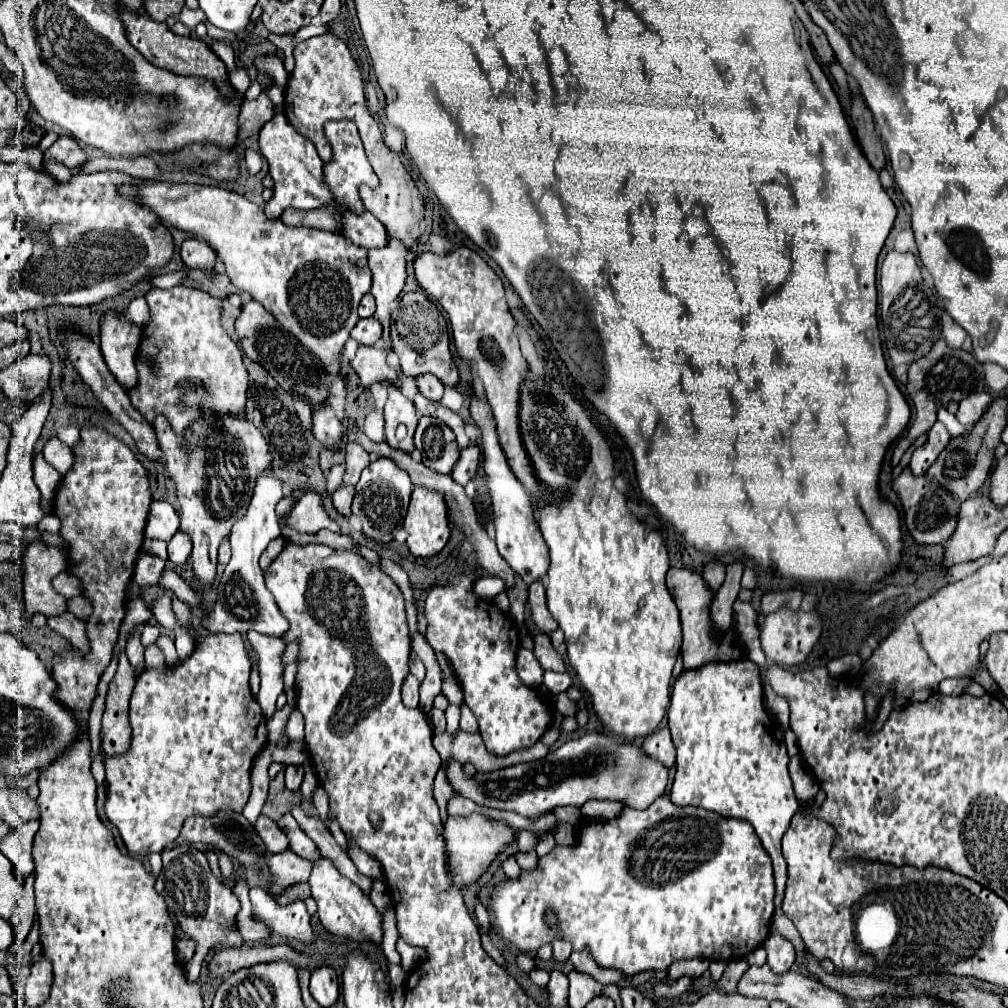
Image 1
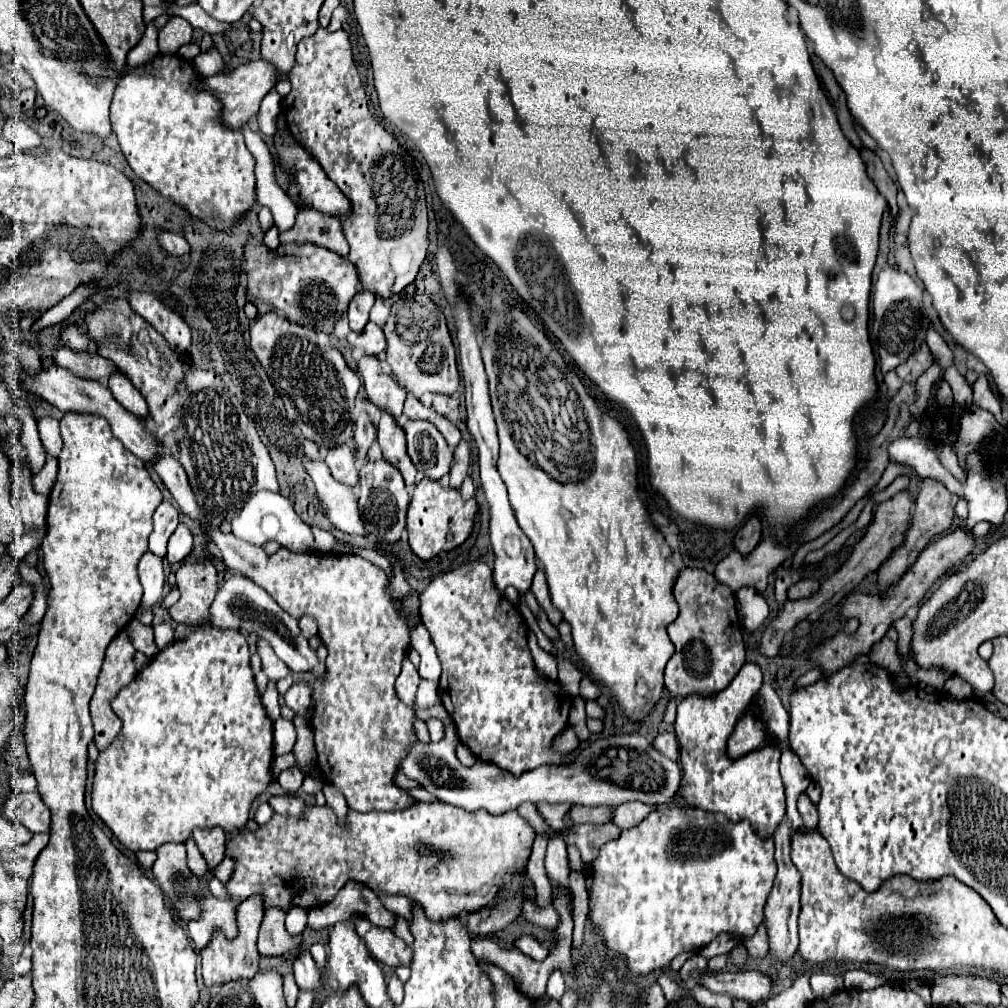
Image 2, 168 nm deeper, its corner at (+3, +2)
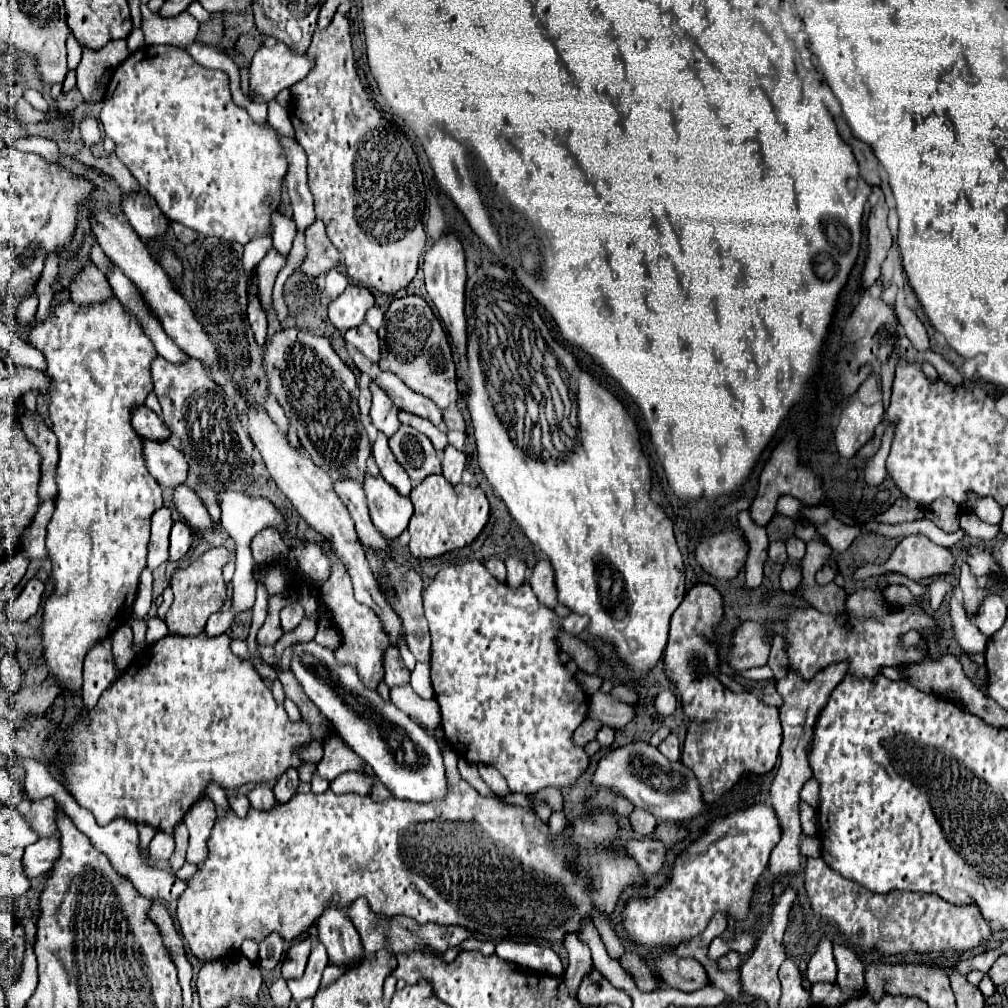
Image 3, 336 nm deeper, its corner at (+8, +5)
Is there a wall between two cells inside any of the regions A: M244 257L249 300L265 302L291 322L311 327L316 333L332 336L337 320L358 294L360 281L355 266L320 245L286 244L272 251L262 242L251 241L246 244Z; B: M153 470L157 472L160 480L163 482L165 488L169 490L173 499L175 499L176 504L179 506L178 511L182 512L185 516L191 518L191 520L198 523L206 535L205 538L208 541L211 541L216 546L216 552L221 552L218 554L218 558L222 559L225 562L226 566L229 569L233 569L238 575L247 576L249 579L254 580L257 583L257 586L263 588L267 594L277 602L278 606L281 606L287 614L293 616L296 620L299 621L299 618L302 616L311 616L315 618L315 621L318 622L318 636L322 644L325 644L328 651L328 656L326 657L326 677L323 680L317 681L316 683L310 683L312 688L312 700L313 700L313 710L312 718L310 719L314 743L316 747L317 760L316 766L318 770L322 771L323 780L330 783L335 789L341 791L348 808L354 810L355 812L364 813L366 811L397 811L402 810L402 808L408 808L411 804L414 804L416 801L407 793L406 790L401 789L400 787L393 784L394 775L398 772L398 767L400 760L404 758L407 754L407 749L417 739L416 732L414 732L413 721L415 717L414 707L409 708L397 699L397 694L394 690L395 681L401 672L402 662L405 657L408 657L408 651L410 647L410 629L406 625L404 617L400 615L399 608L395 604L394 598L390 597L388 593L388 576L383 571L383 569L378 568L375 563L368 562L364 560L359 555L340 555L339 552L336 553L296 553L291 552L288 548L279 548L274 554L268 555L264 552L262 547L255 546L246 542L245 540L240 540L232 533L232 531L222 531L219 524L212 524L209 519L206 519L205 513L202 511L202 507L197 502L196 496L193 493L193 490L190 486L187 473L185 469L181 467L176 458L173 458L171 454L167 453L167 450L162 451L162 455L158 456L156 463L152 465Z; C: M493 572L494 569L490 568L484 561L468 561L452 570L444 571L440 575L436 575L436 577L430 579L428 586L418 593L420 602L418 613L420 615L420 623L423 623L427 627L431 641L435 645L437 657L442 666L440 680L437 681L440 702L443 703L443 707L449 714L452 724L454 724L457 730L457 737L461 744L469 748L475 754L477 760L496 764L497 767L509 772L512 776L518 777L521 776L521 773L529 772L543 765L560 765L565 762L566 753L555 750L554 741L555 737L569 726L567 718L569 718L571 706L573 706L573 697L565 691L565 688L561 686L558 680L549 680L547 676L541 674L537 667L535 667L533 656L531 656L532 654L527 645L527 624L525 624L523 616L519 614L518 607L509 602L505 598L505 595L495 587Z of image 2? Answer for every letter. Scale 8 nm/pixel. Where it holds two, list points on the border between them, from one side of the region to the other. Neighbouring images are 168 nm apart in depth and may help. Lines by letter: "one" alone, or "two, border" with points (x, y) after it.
A: one
B: one
C: one

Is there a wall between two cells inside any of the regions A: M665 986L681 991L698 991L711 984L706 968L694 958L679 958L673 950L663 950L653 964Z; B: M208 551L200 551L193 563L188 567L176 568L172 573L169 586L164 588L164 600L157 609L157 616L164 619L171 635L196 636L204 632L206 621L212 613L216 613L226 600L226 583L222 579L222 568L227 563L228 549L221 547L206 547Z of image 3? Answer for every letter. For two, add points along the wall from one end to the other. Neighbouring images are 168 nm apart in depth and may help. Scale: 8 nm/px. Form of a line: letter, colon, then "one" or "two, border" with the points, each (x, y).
A: one
B: two, border (169, 585), (172, 591), (172, 601), (165, 612), (164, 618)

